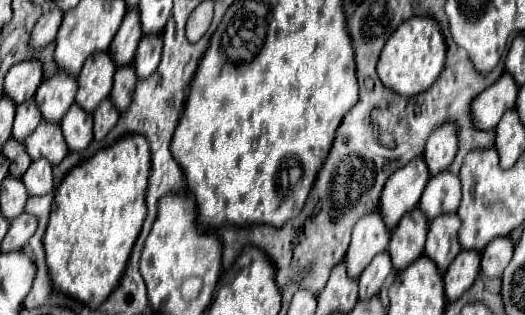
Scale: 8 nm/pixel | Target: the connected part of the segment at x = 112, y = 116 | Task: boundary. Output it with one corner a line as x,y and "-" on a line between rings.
111,99
101,101
101,105
99,105
97,111
93,113
93,121
95,121
93,133
95,133
95,139
101,141
101,139
115,127
117,119
119,119
119,111
117,111
115,105
111,103

